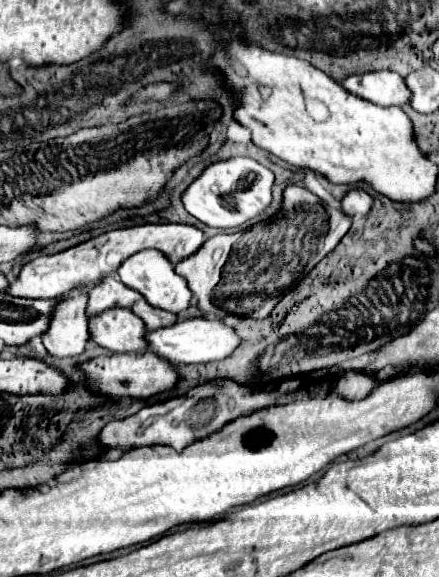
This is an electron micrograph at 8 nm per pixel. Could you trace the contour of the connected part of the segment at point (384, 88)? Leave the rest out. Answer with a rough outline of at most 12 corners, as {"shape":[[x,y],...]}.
{"shape":[[393,71],[353,75],[345,89],[381,107],[411,99],[405,79]]}

